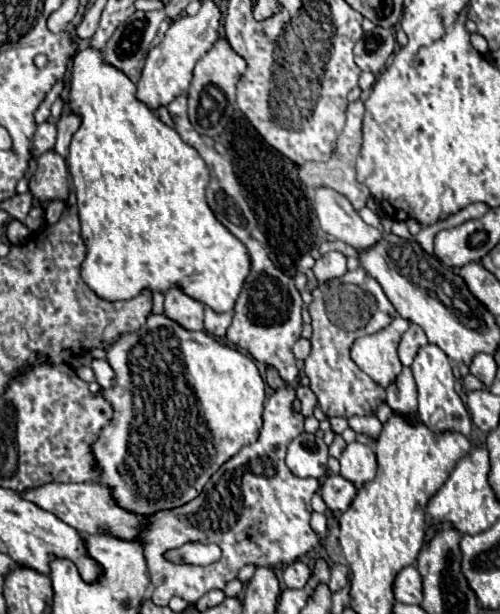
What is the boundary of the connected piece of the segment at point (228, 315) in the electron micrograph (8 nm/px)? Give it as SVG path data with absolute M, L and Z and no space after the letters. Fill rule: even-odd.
M206 308L204 310L206 316L204 316L204 330L216 338L222 338L232 322L232 312L224 312L224 314L216 314L214 310Z

